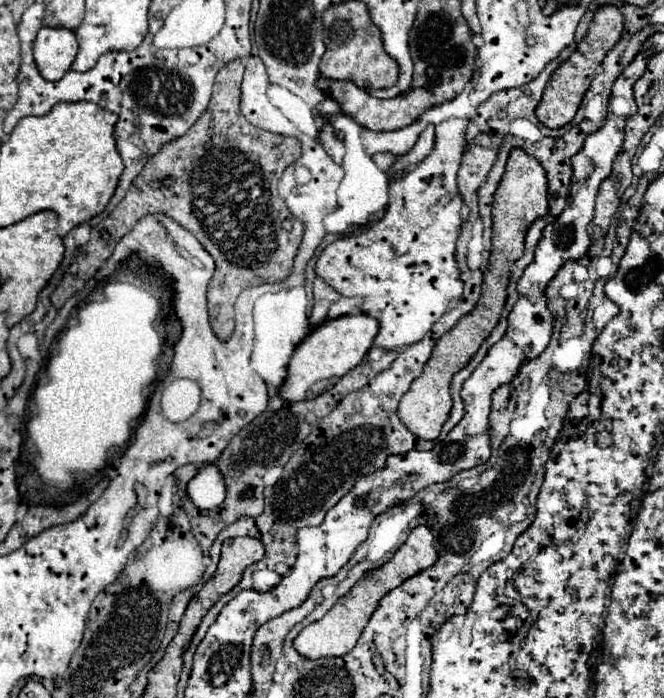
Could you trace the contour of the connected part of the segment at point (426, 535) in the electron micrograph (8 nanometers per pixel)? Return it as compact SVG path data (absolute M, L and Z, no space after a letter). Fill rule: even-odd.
M416 527L410 531L406 543L394 553L394 557L384 563L380 569L370 571L364 579L360 579L352 591L342 597L320 621L304 627L298 637L294 639L294 647L300 655L308 659L320 659L320 657L344 657L346 653L352 651L352 647L358 643L366 623L378 609L382 597L402 585L406 579L422 573L424 569L432 567L438 561L438 551L434 547L434 535L428 527Z

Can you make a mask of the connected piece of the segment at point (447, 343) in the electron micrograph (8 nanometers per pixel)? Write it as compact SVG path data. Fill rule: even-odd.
M512 149L504 179L498 185L498 191L494 193L492 203L492 221L494 221L494 233L492 233L492 255L490 265L484 275L482 285L482 297L476 303L474 311L464 315L460 323L442 335L438 343L432 349L432 355L424 367L424 373L410 385L408 393L402 397L398 405L398 417L400 421L420 439L434 441L438 439L444 423L448 421L450 409L452 409L452 397L450 397L450 381L452 377L468 365L468 361L478 353L484 339L492 333L496 327L500 313L506 305L506 287L510 281L510 267L524 255L524 237L530 225L548 215L548 179L546 171L540 165L540 161L532 155L528 155L524 149Z

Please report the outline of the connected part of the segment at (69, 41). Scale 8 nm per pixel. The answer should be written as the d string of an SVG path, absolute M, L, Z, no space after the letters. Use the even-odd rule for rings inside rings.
M42 27L34 43L34 61L40 75L46 81L60 81L68 73L76 51L78 43L72 31Z

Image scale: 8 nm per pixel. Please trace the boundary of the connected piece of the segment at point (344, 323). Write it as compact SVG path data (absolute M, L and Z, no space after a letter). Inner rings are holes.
M366 313L342 315L336 319L328 319L324 325L316 327L294 349L294 355L288 367L288 377L280 389L280 395L288 401L302 401L330 389L340 377L344 377L350 369L360 365L360 361L372 349L378 329L380 329L380 323Z

